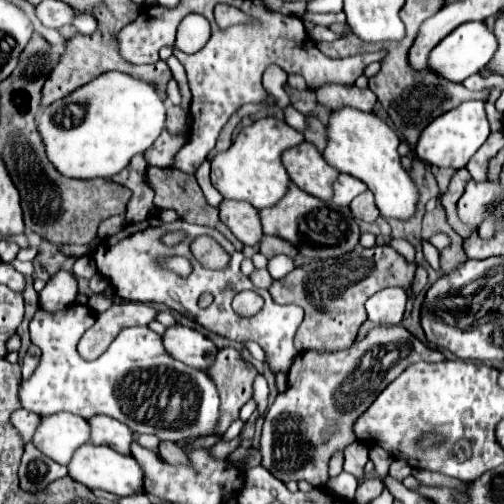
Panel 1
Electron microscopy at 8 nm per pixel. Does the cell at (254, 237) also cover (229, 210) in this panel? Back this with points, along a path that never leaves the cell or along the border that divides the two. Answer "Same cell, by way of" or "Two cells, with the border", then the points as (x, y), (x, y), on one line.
Same cell, by way of (238, 226)

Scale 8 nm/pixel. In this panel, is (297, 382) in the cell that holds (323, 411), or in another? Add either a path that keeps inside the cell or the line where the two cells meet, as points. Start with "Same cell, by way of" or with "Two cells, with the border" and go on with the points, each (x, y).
Same cell, by way of (311, 395)

